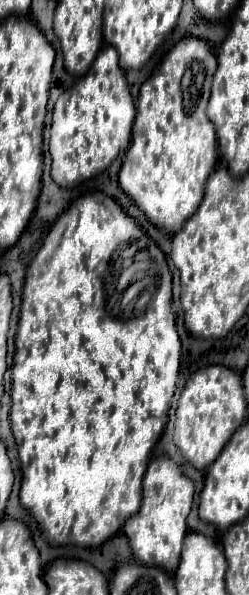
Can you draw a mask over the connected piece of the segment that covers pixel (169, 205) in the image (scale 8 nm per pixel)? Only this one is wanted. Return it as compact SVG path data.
M186 36L168 52L162 66L142 84L132 142L118 182L146 218L168 232L178 232L202 202L204 184L218 164L214 124L206 116L216 56L202 38Z

